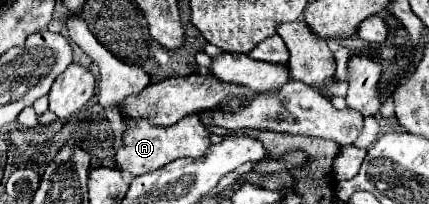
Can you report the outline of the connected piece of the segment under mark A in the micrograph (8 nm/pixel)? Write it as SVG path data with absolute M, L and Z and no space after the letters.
M189 114L169 128L147 126L147 124L143 124L143 120L131 122L129 126L131 126L129 132L123 134L123 146L117 150L113 160L119 170L129 172L131 176L141 176L141 174L153 172L153 170L157 170L177 158L183 158L183 156L201 158L211 146L211 140L209 140L211 130L199 120L197 114Z

